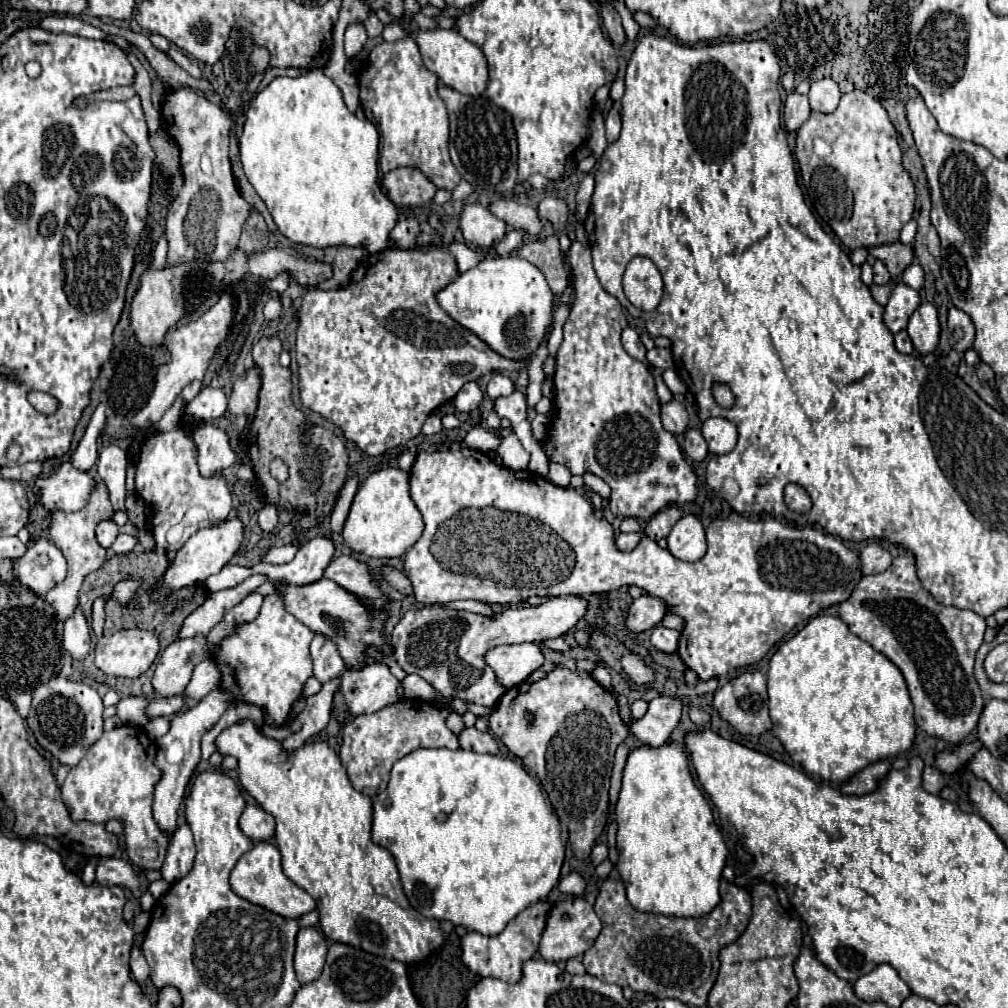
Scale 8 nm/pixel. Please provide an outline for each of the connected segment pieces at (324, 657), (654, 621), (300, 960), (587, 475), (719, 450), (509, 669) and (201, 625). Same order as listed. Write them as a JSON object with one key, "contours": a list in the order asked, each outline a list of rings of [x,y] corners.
{"contours":[[[[316,634],[312,640],[312,646],[310,646],[310,652],[312,652],[312,660],[314,660],[314,678],[320,684],[342,676],[344,662],[338,656],[338,650],[334,648],[334,644],[330,644],[330,640]]],[[[644,594],[640,598],[636,598],[628,610],[628,620],[626,626],[632,632],[644,632],[644,630],[652,630],[654,626],[658,626],[662,622],[662,618],[670,612],[668,604],[662,598]]],[[[302,928],[296,938],[294,970],[300,984],[314,982],[322,974],[328,944],[316,928]]],[[[584,472],[582,478],[584,478],[584,484],[588,484],[592,490],[596,490],[602,498],[608,498],[610,496],[610,486],[600,476],[596,476],[592,472]]],[[[708,418],[702,424],[702,434],[708,442],[710,454],[726,454],[738,442],[738,430],[726,418]]],[[[538,644],[496,646],[486,654],[486,662],[494,668],[502,686],[514,688],[544,664],[544,654]]],[[[254,574],[240,582],[234,588],[212,592],[202,606],[198,606],[184,622],[180,628],[178,639],[192,638],[196,635],[206,637],[210,630],[224,618],[224,614],[240,604],[252,590],[256,590],[260,584],[268,582],[266,574]]]]}

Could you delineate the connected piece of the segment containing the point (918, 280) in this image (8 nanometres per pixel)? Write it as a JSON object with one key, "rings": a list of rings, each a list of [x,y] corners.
{"rings":[[[910,264],[904,272],[902,272],[902,282],[910,284],[914,290],[920,290],[924,286],[924,270],[920,264]]]}

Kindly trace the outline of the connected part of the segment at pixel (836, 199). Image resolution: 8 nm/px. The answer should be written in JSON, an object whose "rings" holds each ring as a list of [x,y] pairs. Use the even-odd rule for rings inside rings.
{"rings":[[[854,90],[842,94],[842,100],[832,114],[812,112],[808,122],[802,124],[800,130],[796,132],[794,154],[814,210],[834,230],[838,240],[848,250],[892,244],[900,238],[902,226],[912,218],[916,194],[914,194],[914,182],[902,166],[902,152],[896,128],[892,126],[888,112],[880,100],[876,100],[864,90]]]}

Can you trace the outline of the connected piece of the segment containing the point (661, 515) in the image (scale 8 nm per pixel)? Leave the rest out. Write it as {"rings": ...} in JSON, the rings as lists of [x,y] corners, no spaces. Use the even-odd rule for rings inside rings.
{"rings":[[[668,506],[668,508],[656,512],[656,514],[648,520],[648,524],[646,524],[646,528],[644,528],[646,536],[652,538],[652,540],[666,538],[666,536],[670,534],[672,526],[678,522],[680,516],[682,516],[682,512],[680,512],[678,506]]]}

